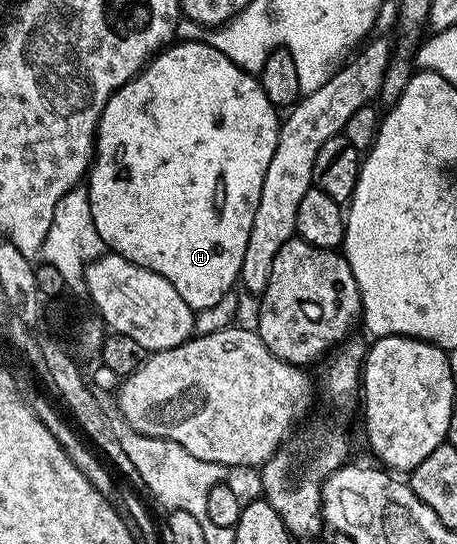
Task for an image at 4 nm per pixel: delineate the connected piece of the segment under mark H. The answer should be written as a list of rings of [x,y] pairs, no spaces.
[[[173,42],[152,56],[134,78],[121,85],[106,101],[100,124],[96,126],[96,150],[91,168],[86,176],[90,212],[94,226],[108,249],[147,271],[158,273],[178,289],[182,301],[199,313],[218,305],[237,286],[242,256],[246,254],[246,241],[250,241],[250,225],[254,225],[254,213],[262,197],[262,181],[266,181],[266,169],[270,169],[270,157],[278,145],[281,116],[266,97],[259,78],[251,71],[244,71],[226,53],[218,53],[205,43]]]

